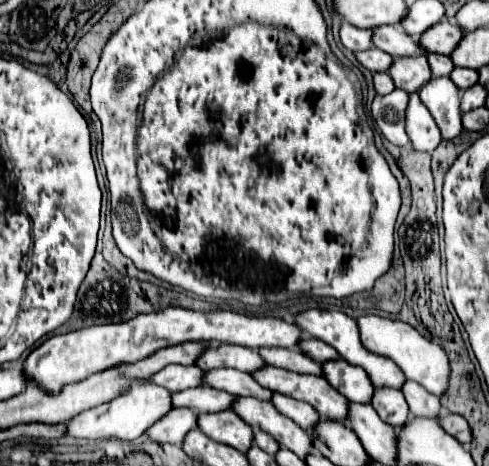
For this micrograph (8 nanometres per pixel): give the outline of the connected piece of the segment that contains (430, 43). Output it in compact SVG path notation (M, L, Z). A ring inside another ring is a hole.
M445 21L429 27L429 31L425 31L425 35L419 37L419 43L425 53L449 55L461 37L463 37L463 31L457 25Z

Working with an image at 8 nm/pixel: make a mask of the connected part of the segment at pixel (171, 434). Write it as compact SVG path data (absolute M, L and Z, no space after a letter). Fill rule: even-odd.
M173 409L169 411L169 415L165 415L165 419L153 423L153 427L149 427L149 431L145 431L145 435L153 441L159 443L181 443L183 437L187 435L189 429L197 427L197 415L191 409Z

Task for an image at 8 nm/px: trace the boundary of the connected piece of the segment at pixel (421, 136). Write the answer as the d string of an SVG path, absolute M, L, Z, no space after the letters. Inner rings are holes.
M417 93L409 95L409 103L405 111L405 125L407 125L409 141L415 151L431 153L441 143L441 133Z

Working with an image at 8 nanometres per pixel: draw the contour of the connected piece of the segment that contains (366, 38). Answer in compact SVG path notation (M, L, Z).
M345 21L341 23L339 37L341 37L341 43L351 51L363 51L363 49L371 47L371 31L353 27L353 25L345 23Z

